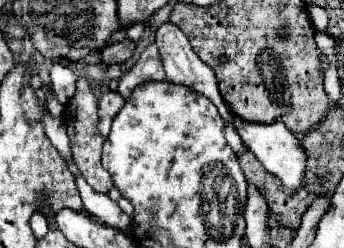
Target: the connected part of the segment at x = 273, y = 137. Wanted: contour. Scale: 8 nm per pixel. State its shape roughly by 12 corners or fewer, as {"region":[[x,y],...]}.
{"region":[[235,117],[245,147],[285,187],[303,185],[307,151],[281,121]]}

